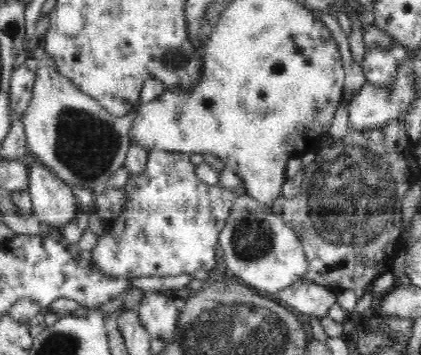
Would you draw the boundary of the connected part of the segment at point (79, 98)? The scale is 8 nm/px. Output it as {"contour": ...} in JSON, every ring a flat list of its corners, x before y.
{"contour":[[49,17,39,18,35,27,38,42,32,57,38,63,38,71,32,100,22,118,27,150,62,183,69,187,85,187,94,194,102,194,106,190,108,179,125,166,130,148,129,129,134,114,110,114,96,99,80,92,57,73,57,68,45,58,45,51,42,50,42,38,48,27]]}

